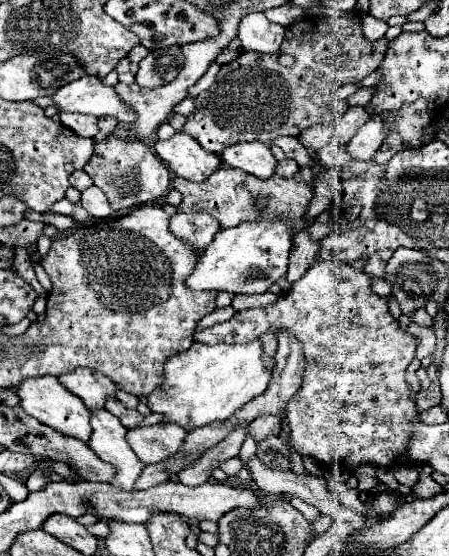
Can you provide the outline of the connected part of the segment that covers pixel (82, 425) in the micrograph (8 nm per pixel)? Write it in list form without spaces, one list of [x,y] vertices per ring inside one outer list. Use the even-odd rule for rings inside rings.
[[[28,377],[26,381],[22,381],[22,385],[18,385],[16,395],[20,397],[20,407],[28,415],[38,419],[40,423],[44,423],[64,435],[76,437],[80,441],[90,439],[90,433],[92,433],[90,411],[86,409],[86,405],[82,405],[82,399],[76,397],[74,393],[70,393],[66,387],[62,387],[56,377],[38,377],[38,379]]]

